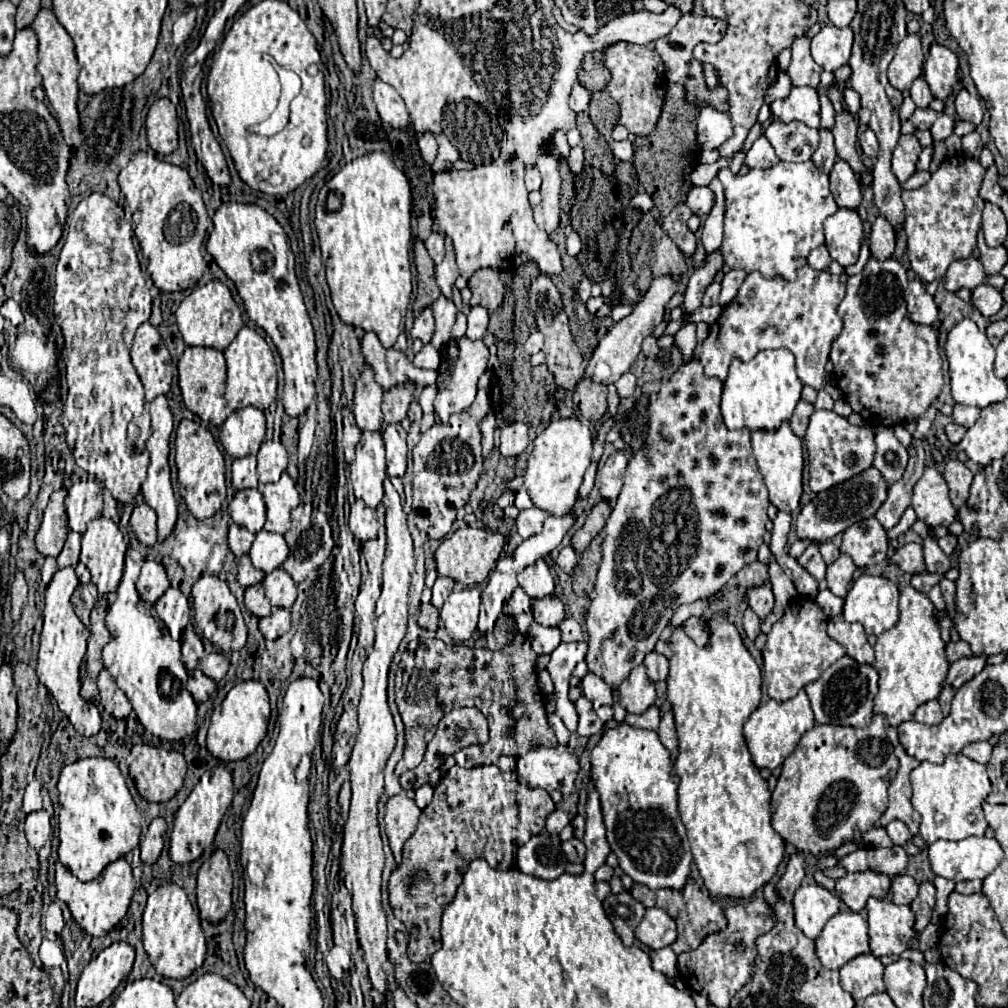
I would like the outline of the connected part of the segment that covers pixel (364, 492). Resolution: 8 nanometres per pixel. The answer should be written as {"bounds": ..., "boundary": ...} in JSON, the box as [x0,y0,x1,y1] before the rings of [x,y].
{"bounds":[350,428,384,508],"boundary":[[[382,428],[378,432],[362,432],[356,446],[356,458],[350,464],[350,482],[356,498],[362,498],[370,508],[382,500],[384,476],[384,444]]]}

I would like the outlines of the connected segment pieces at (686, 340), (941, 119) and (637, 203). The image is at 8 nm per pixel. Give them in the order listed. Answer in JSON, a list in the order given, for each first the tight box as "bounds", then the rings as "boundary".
[{"bounds":[674,324,696,364],"boundary":[[[688,324],[684,326],[676,336],[674,336],[676,344],[680,346],[682,350],[682,360],[684,364],[688,364],[694,356],[694,348],[696,348],[696,326],[694,324]]]},{"bounds":[930,114,954,140],"boundary":[[[938,114],[938,120],[930,128],[930,132],[932,132],[932,138],[934,140],[948,138],[954,132],[954,118],[950,118],[948,114]]]},{"bounds":[629,193,655,212],"boundary":[[[643,193],[643,194],[636,194],[630,200],[629,207],[638,208],[642,212],[646,212],[649,210],[654,210],[655,204],[654,204],[652,198],[650,198],[650,196],[648,196],[648,194]]]}]

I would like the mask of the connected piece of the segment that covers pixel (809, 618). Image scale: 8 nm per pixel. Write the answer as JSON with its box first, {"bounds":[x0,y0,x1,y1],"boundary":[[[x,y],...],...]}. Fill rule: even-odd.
{"bounds":[762,598,846,702],"boundary":[[[798,598],[786,608],[784,616],[772,626],[772,630],[768,632],[766,646],[762,650],[764,656],[762,672],[764,682],[768,686],[768,696],[772,700],[784,702],[794,698],[798,690],[818,680],[820,674],[830,664],[834,664],[838,658],[846,654],[846,648],[842,648],[842,644],[838,644],[826,634],[826,622],[828,622],[826,614],[814,600]]]}

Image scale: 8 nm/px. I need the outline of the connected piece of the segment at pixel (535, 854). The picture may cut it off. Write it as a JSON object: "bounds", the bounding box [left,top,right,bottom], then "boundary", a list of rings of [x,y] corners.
{"bounds":[516,832,568,880],"boundary":[[[546,832],[532,836],[516,854],[518,870],[544,880],[554,880],[564,874],[566,864],[568,860],[562,852],[560,838]]]}

